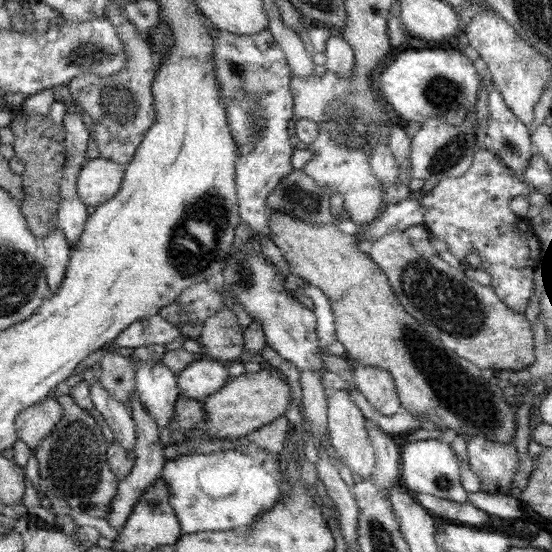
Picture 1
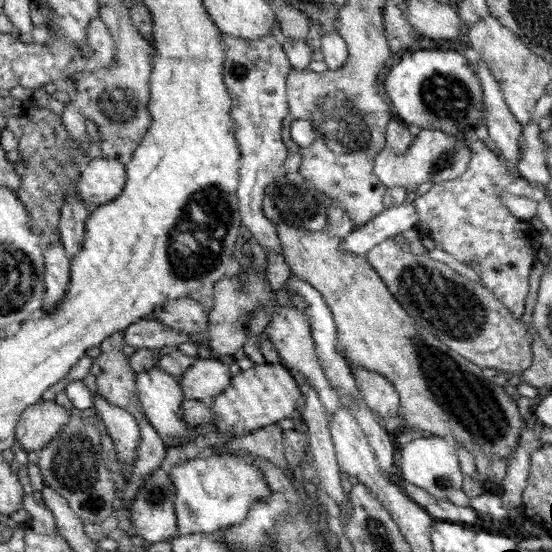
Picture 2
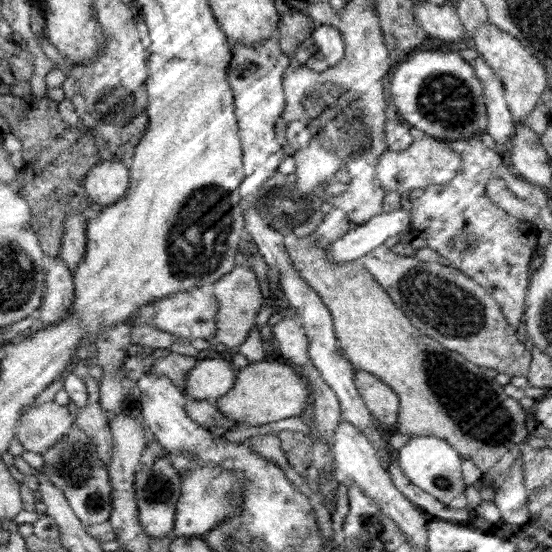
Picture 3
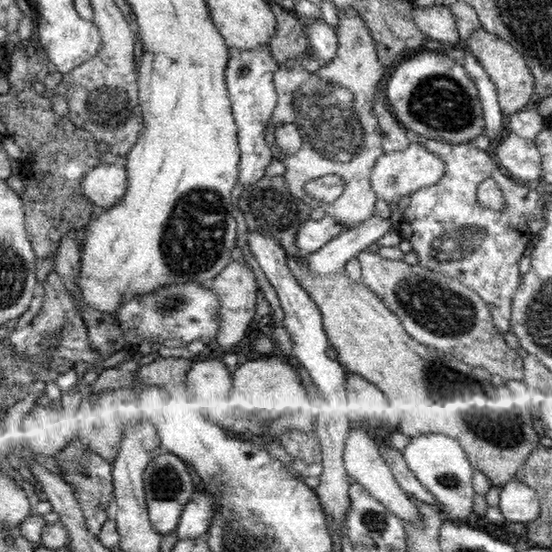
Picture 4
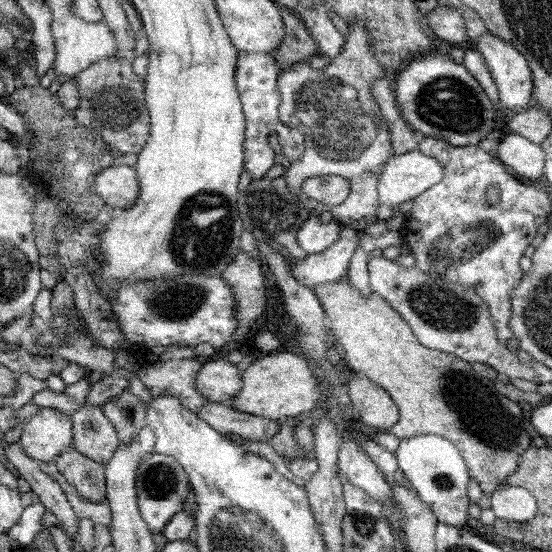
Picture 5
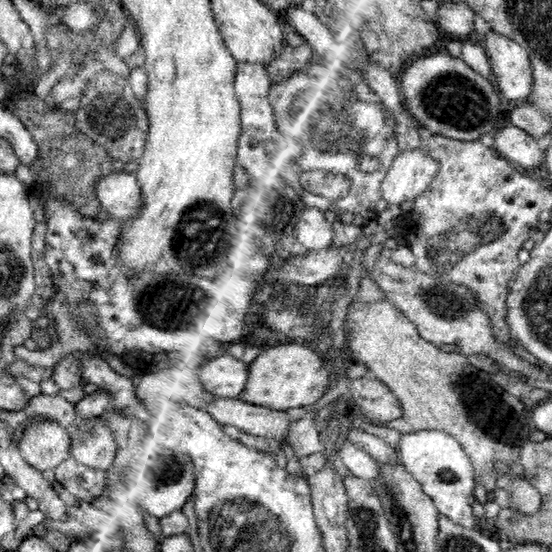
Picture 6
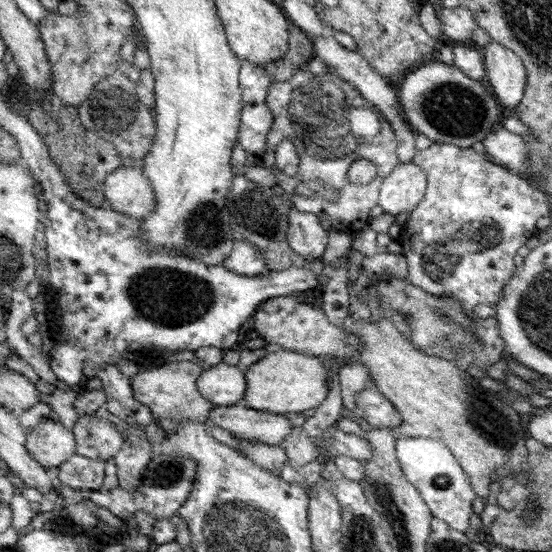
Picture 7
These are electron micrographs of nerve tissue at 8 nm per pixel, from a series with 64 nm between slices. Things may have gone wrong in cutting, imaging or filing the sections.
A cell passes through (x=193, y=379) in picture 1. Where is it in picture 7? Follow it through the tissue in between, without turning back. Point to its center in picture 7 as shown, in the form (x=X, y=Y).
(x=222, y=385)

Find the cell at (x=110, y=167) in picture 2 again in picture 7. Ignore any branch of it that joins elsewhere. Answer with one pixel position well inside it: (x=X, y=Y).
(x=128, y=191)

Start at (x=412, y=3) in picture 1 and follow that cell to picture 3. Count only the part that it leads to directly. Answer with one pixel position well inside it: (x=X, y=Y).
(x=441, y=23)

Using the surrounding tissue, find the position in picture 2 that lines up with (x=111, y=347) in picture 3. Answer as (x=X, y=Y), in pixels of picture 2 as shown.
(x=111, y=347)

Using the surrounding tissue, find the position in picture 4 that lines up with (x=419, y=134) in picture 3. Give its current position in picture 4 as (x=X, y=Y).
(x=412, y=135)

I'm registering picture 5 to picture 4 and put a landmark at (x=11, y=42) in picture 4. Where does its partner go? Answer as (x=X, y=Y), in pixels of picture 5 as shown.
(x=18, y=41)

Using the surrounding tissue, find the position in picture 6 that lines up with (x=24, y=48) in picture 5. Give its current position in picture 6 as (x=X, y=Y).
(x=21, y=54)

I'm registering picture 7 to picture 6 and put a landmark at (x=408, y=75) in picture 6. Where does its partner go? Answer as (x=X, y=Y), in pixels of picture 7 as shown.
(x=405, y=81)

